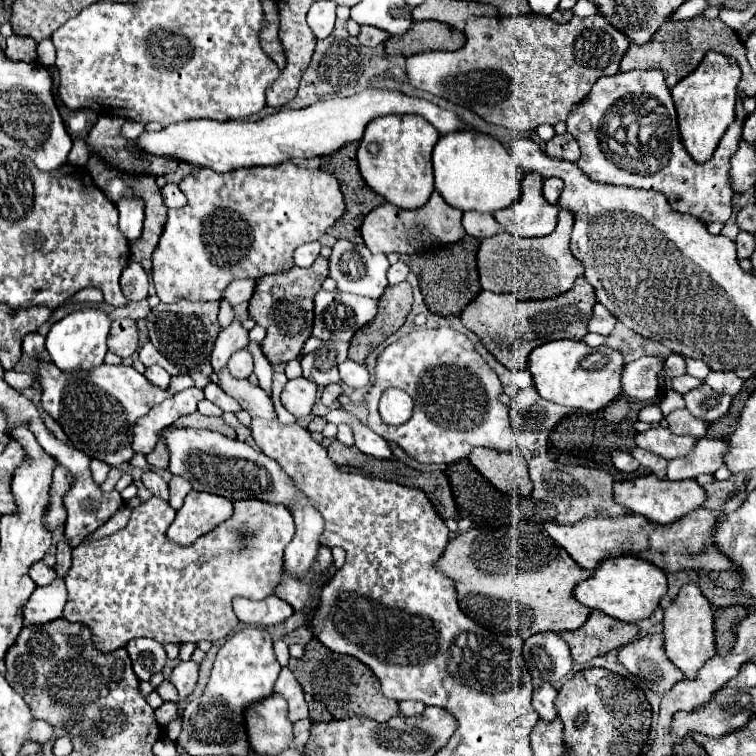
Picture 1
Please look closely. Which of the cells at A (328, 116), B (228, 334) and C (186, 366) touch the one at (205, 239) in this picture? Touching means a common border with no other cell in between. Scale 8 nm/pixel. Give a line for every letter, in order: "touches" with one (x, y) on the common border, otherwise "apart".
A: touches (241, 167)
B: apart
C: touches (189, 300)

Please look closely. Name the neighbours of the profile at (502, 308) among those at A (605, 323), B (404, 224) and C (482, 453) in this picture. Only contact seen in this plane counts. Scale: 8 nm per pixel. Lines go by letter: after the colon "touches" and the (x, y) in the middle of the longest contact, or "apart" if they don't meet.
A: touches (589, 317)
B: apart
C: apart

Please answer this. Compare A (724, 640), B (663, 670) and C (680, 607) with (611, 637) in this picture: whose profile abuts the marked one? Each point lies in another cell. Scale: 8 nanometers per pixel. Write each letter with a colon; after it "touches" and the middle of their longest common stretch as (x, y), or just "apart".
A: apart
B: touches (630, 642)
C: apart

